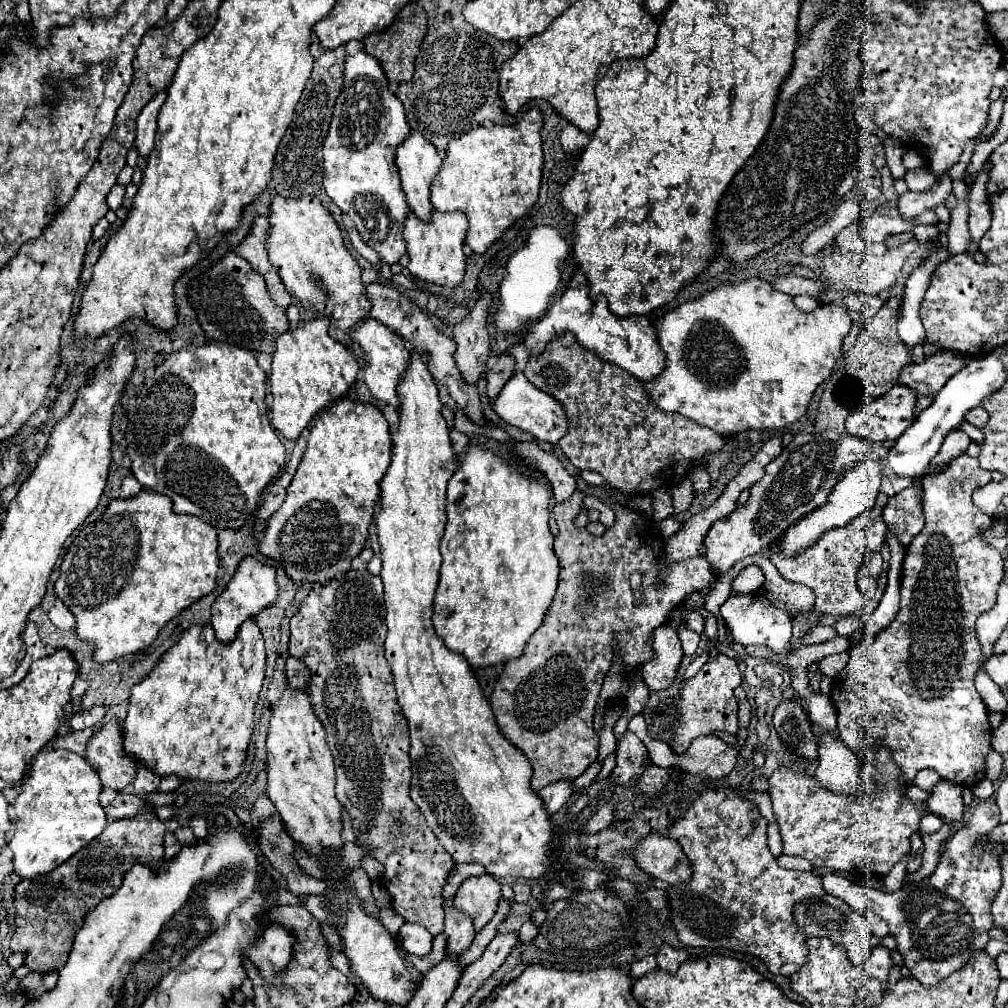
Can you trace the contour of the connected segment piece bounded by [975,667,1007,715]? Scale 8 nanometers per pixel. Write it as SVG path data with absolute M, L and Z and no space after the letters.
M981 667L979 673L975 675L975 687L977 687L979 695L983 697L983 701L985 701L985 705L987 705L987 709L989 709L991 715L995 715L995 713L1007 715L1007 699L1005 699L1005 695L1003 695L1001 687L995 685L995 683L987 677L987 673L983 671L983 667Z

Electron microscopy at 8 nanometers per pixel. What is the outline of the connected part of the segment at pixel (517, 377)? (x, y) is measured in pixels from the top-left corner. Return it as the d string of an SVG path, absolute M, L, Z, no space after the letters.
M517 371L501 389L501 393L495 399L489 399L489 407L509 425L519 427L527 433L531 433L539 441L557 443L567 433L567 413L563 413L563 407L559 407L559 401L551 399L547 393L533 387L527 377Z

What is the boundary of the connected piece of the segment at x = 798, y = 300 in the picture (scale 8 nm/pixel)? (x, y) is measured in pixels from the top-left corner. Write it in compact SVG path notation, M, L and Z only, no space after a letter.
M797 295L797 297L793 297L793 303L795 303L801 311L805 311L805 313L815 311L815 307L817 307L817 301L815 301L813 297L809 297L809 295Z

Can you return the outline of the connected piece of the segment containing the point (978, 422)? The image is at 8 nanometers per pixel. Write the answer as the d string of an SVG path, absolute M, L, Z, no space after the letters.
M975 407L975 409L971 409L971 411L967 413L965 421L969 421L969 423L973 423L975 427L983 429L983 425L987 423L987 411L985 411L983 407Z

